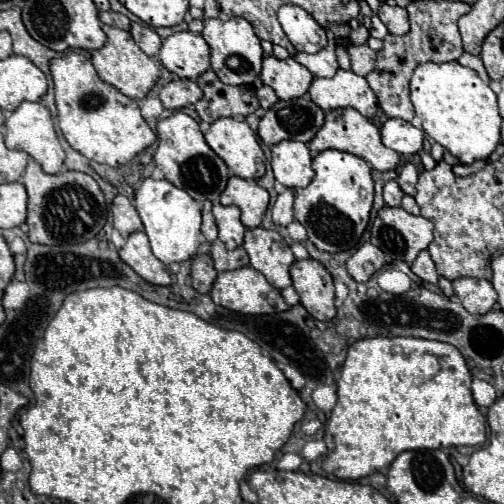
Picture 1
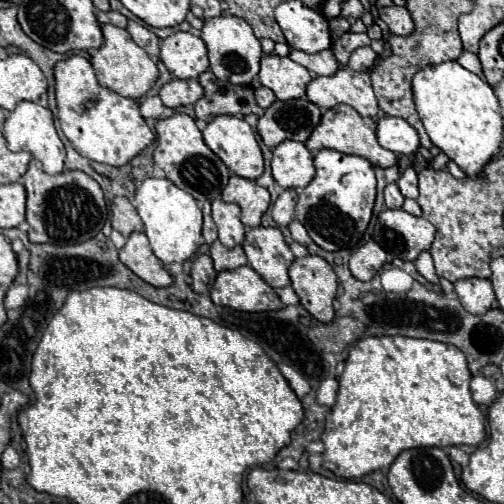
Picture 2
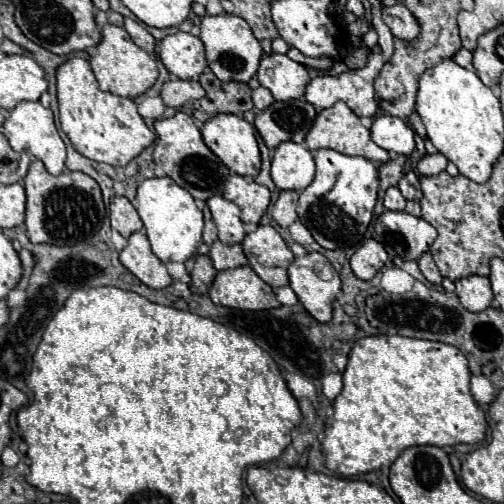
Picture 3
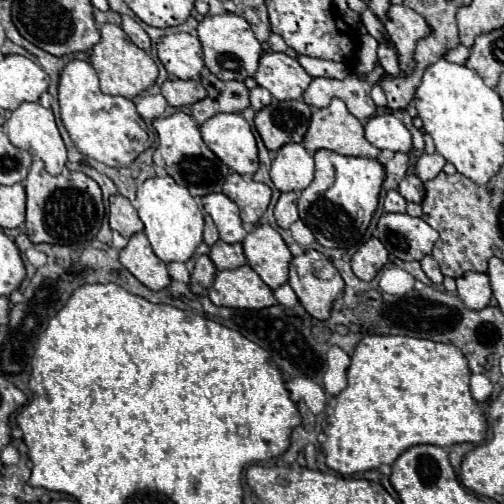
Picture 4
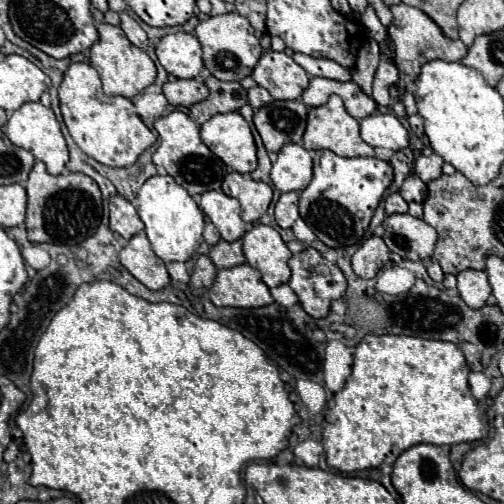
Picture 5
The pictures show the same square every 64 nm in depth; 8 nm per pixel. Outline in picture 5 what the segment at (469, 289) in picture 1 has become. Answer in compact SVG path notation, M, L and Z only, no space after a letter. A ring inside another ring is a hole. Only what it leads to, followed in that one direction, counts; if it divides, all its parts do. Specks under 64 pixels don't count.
M464 270L456 278L458 278L458 292L460 292L462 300L470 308L482 308L486 304L486 300L490 298L490 294L492 294L486 272Z

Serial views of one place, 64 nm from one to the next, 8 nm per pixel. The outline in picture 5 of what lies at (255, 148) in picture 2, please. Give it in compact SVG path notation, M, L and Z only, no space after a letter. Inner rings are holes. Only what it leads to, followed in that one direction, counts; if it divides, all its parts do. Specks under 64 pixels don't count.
M238 112L216 114L200 126L202 142L230 168L250 174L256 168L256 144L248 122Z

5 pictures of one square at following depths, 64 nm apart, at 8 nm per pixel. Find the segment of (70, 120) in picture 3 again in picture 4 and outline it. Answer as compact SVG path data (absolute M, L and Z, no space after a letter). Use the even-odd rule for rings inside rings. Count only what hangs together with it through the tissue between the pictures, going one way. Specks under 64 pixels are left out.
M70 60L60 72L58 84L60 118L74 146L84 154L108 166L130 166L138 154L154 144L154 132L148 130L132 100L106 96L100 92L94 68L84 60Z

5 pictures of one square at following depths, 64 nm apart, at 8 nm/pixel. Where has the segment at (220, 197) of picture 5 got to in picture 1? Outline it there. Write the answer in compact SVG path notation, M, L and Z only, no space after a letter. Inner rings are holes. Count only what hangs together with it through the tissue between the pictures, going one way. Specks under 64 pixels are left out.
M216 204L212 208L218 230L220 230L220 240L226 244L228 250L234 250L238 246L242 246L244 240L244 224L240 222L240 210L236 206L222 206Z

